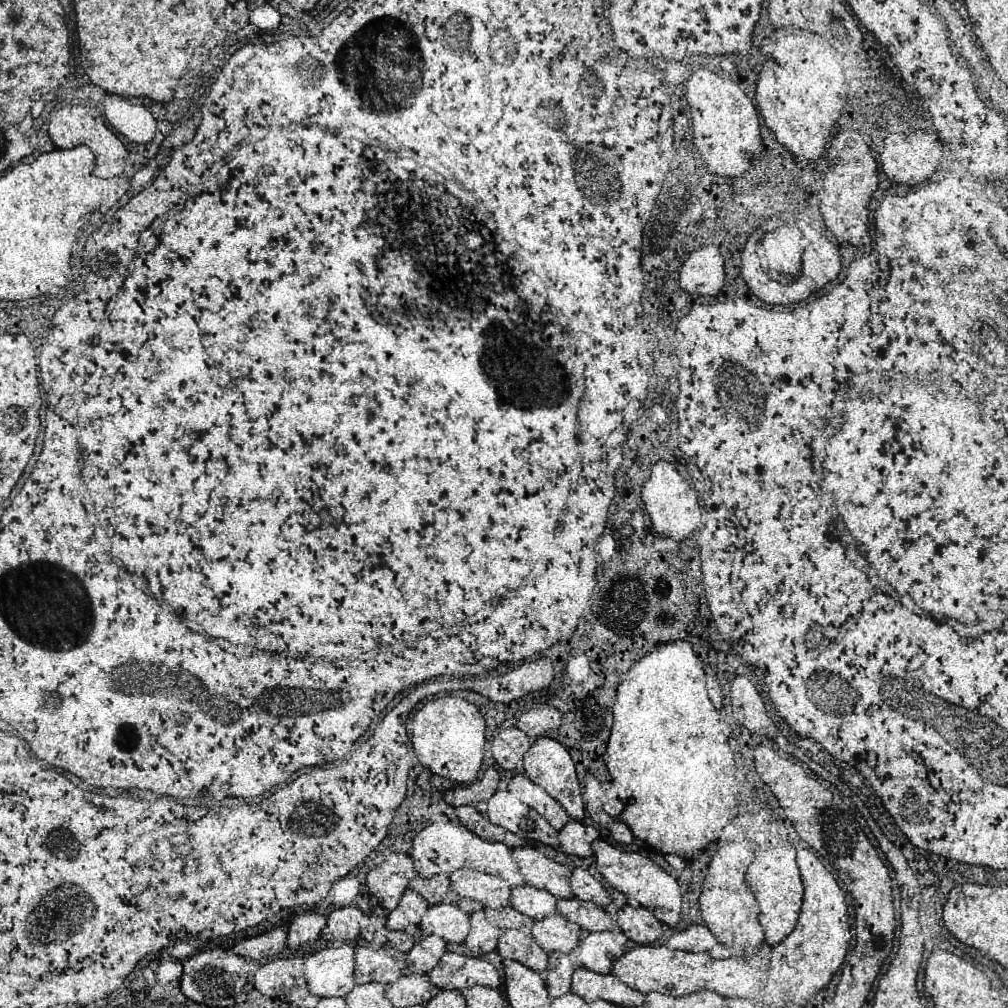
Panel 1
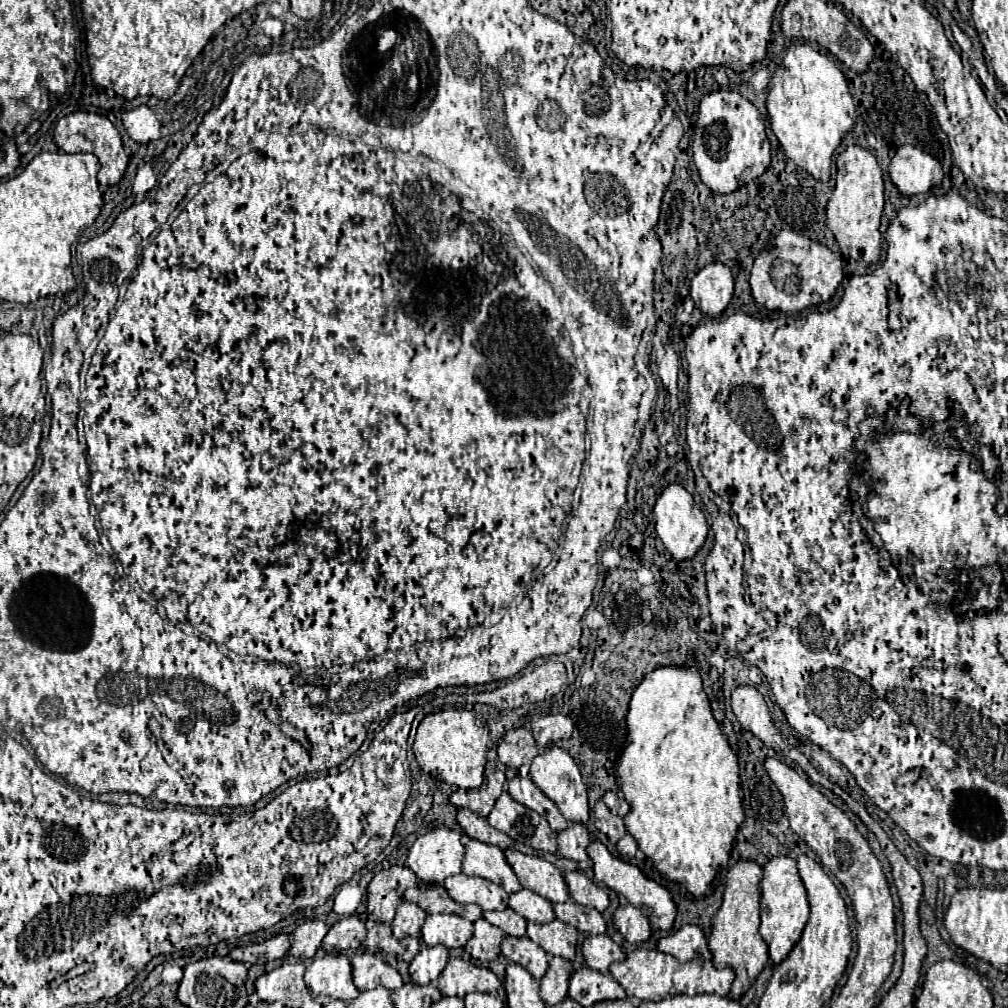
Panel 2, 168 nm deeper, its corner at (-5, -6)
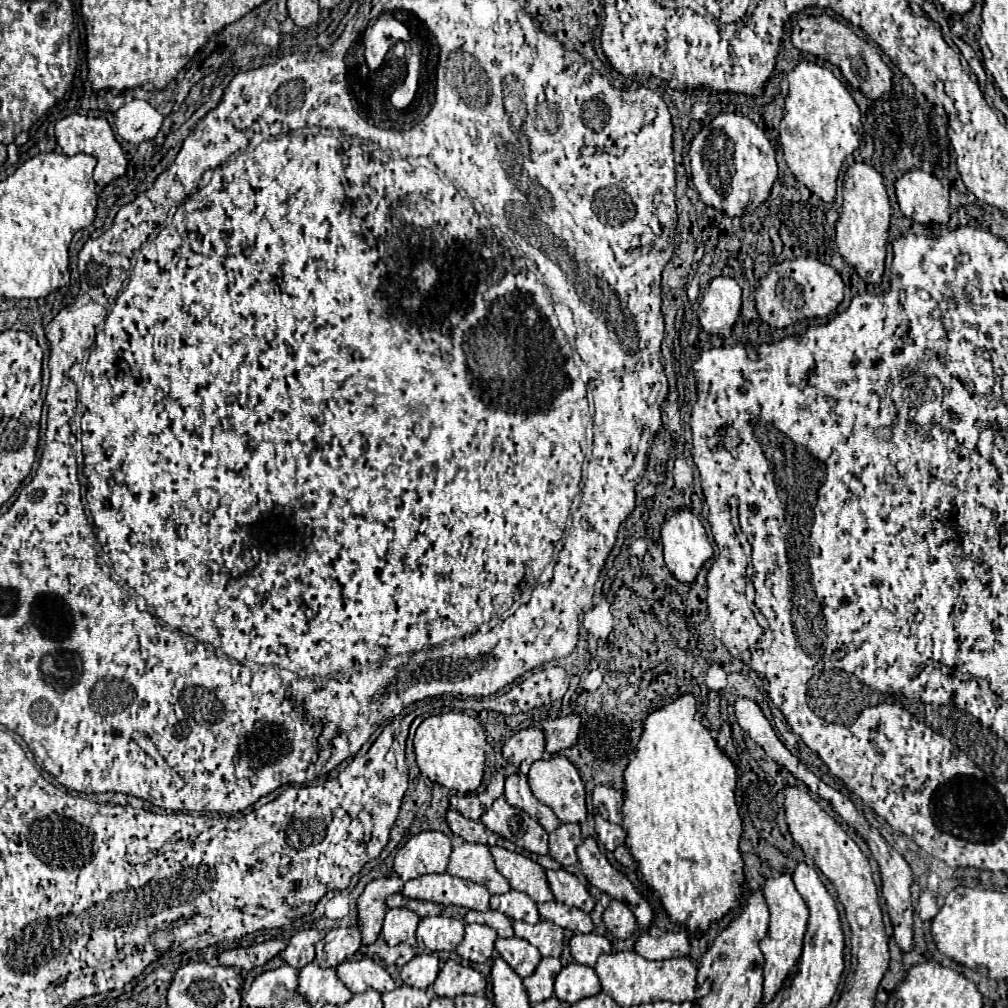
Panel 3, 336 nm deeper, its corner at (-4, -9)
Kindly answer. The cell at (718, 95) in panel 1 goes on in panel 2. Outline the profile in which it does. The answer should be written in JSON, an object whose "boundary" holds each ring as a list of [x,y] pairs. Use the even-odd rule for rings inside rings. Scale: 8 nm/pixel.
{"boundary":[[[715,91],[701,99],[695,123],[693,161],[701,181],[713,193],[733,193],[763,175],[771,165],[771,145],[761,113],[735,91]]]}

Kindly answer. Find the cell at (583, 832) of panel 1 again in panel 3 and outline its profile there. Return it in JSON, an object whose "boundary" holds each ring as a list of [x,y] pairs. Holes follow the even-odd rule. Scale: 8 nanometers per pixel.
{"boundary":[[[560,824],[558,830],[550,834],[550,856],[564,868],[578,862],[576,848],[582,844],[582,832],[578,824]]]}

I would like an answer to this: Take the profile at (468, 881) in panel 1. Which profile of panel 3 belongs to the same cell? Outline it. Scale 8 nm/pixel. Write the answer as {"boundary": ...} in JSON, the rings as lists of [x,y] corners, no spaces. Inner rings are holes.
{"boundary":[[[428,874],[416,880],[408,880],[402,894],[408,898],[438,902],[444,906],[466,906],[478,912],[490,910],[492,896],[482,884],[450,874]]]}

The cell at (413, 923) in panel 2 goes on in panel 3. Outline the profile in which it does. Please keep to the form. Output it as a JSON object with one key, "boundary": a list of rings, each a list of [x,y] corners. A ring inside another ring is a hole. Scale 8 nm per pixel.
{"boundary":[[[390,908],[384,918],[382,936],[388,946],[396,946],[400,942],[412,942],[414,932],[420,924],[420,918],[408,908]]]}

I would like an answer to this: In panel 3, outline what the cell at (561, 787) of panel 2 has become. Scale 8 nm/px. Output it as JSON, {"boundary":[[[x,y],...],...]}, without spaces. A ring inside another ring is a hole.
{"boundary":[[[552,756],[550,760],[536,760],[530,768],[528,784],[534,792],[534,796],[540,802],[548,804],[562,822],[576,822],[576,824],[586,822],[584,782],[582,782],[578,770],[574,768],[574,764],[566,756]]]}

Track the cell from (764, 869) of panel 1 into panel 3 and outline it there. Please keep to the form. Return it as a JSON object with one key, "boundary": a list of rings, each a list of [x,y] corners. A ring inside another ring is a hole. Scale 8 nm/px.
{"boundary":[[[780,874],[776,878],[768,878],[764,888],[764,898],[770,908],[770,924],[766,936],[760,940],[760,950],[764,954],[764,998],[762,1002],[770,1002],[786,976],[794,970],[796,960],[800,958],[802,952],[802,936],[806,932],[806,922],[808,922],[808,906],[798,894],[792,876],[790,874]]]}

